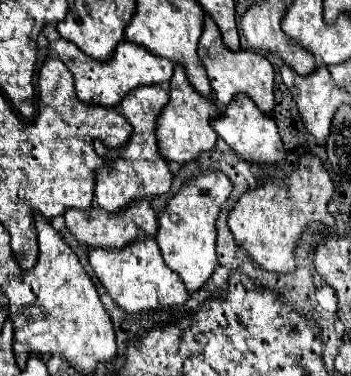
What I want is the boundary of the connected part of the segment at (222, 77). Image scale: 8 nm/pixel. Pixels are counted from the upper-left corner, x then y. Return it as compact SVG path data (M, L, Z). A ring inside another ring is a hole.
M205 16L205 26L203 26L203 34L199 38L199 58L209 74L211 80L211 88L215 92L215 98L221 104L229 104L231 98L239 92L247 94L263 112L271 112L273 108L273 78L275 78L275 70L271 66L271 62L257 52L249 52L249 50L227 50L227 46L223 44L221 32L217 28L217 24L211 20L211 16Z

